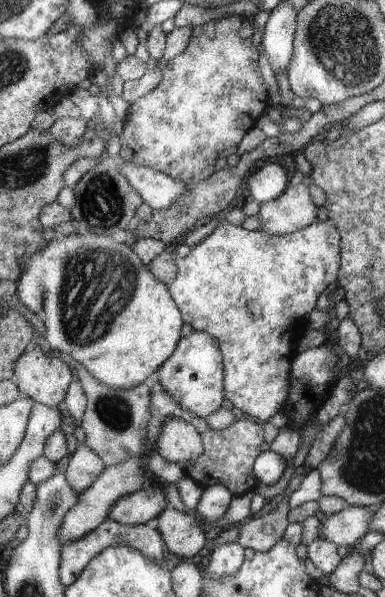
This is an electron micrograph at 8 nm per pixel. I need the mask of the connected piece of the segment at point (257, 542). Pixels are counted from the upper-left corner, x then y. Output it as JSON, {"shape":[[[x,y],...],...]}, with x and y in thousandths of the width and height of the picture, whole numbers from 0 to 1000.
{"shape":[[[730,841],[714,854],[686,866],[660,866],[621,888],[616,908],[652,918],[668,928],[699,925],[725,906],[751,881],[751,841]]]}

